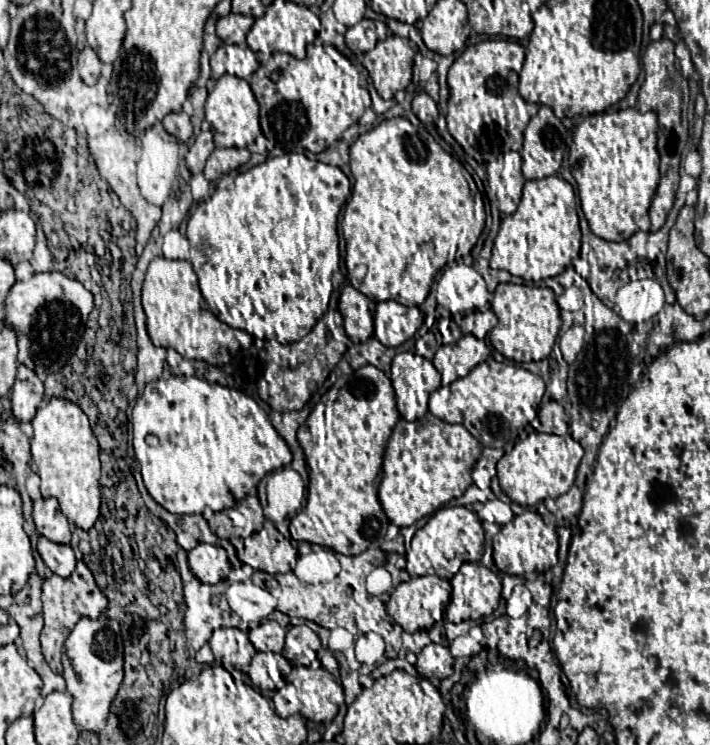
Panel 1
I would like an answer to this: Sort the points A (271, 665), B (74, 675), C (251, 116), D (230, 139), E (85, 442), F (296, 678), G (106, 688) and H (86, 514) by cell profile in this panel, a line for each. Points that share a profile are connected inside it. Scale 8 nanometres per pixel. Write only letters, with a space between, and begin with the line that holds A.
A
B G
C D
E H
F

